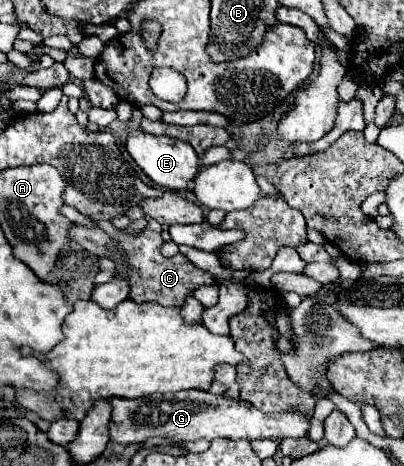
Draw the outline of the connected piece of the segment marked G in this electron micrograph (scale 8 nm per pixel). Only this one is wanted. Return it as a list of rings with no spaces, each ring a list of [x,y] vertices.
[[[201,390],[177,392],[177,394],[151,394],[145,398],[111,398],[113,416],[111,416],[111,440],[119,444],[145,442],[149,438],[171,438],[175,442],[187,440],[283,440],[283,438],[303,438],[309,432],[311,418],[299,412],[281,412],[281,414],[263,414],[251,402],[241,398],[215,396]]]

